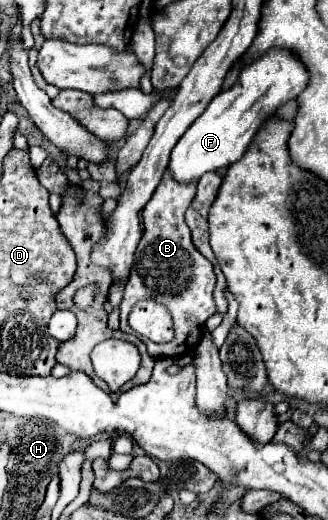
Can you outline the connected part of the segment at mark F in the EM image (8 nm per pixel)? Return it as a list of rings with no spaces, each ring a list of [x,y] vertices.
[[[270,49],[262,59],[244,67],[240,71],[242,81],[238,81],[228,91],[218,93],[206,111],[188,127],[188,131],[174,145],[168,161],[168,171],[178,183],[196,183],[204,173],[218,171],[236,163],[248,145],[252,143],[258,129],[270,119],[278,107],[296,99],[296,95],[306,87],[308,73],[294,55],[286,49]]]

